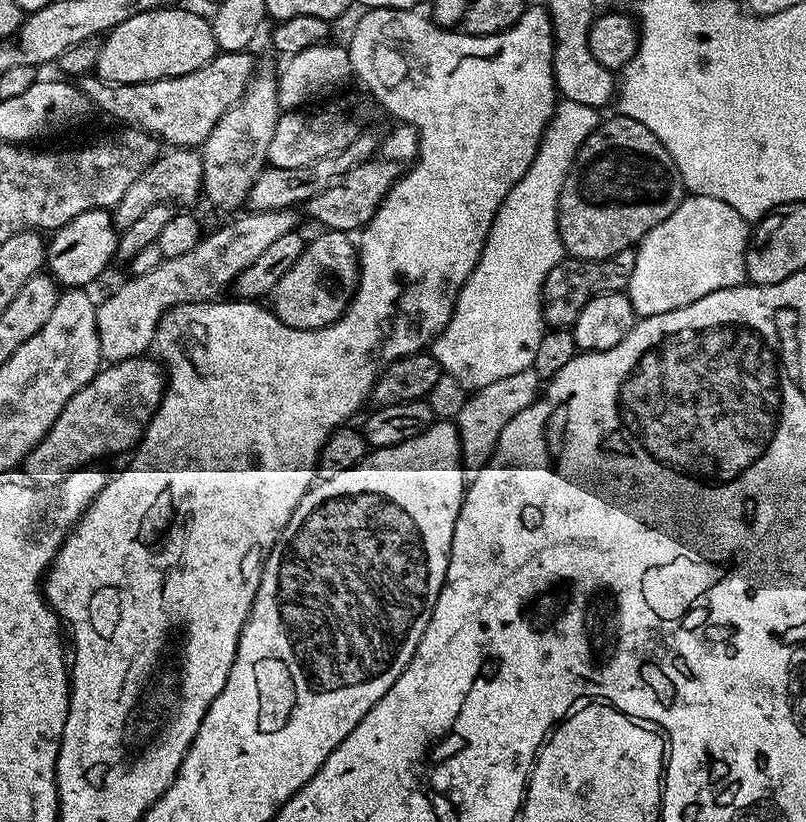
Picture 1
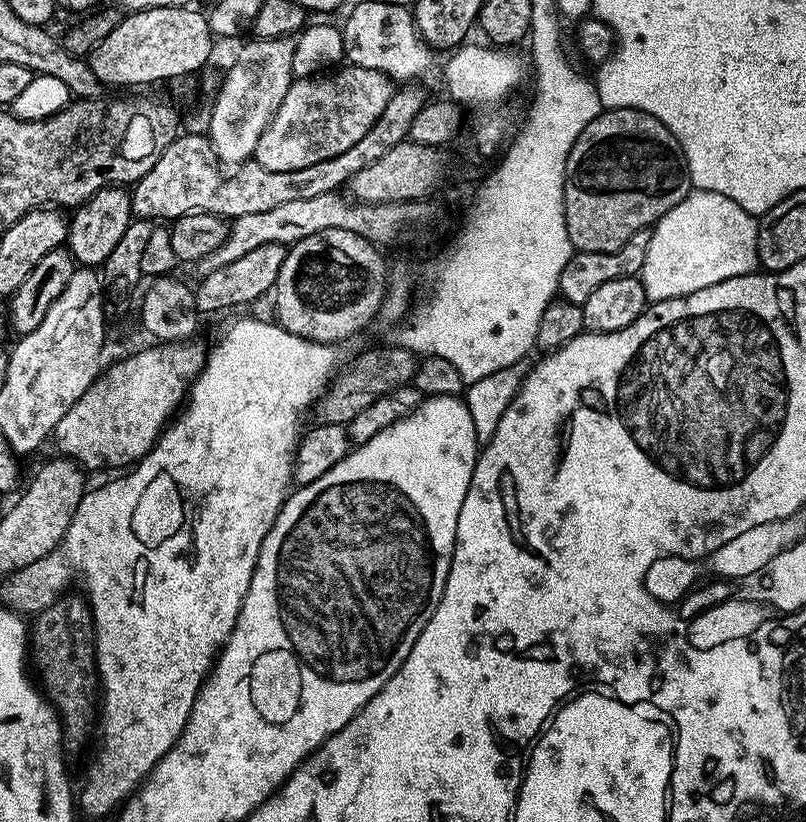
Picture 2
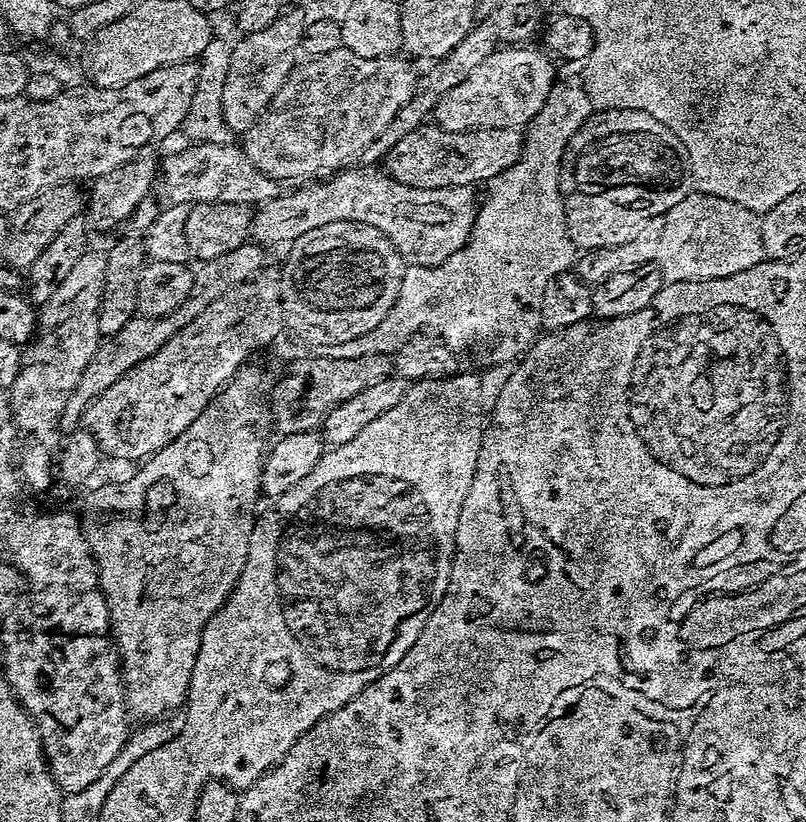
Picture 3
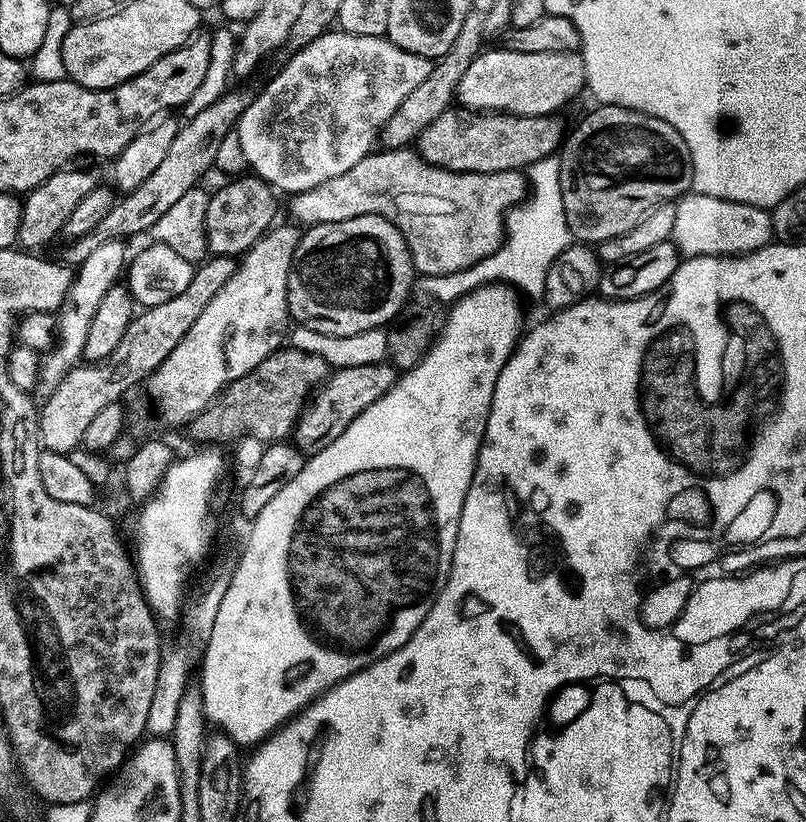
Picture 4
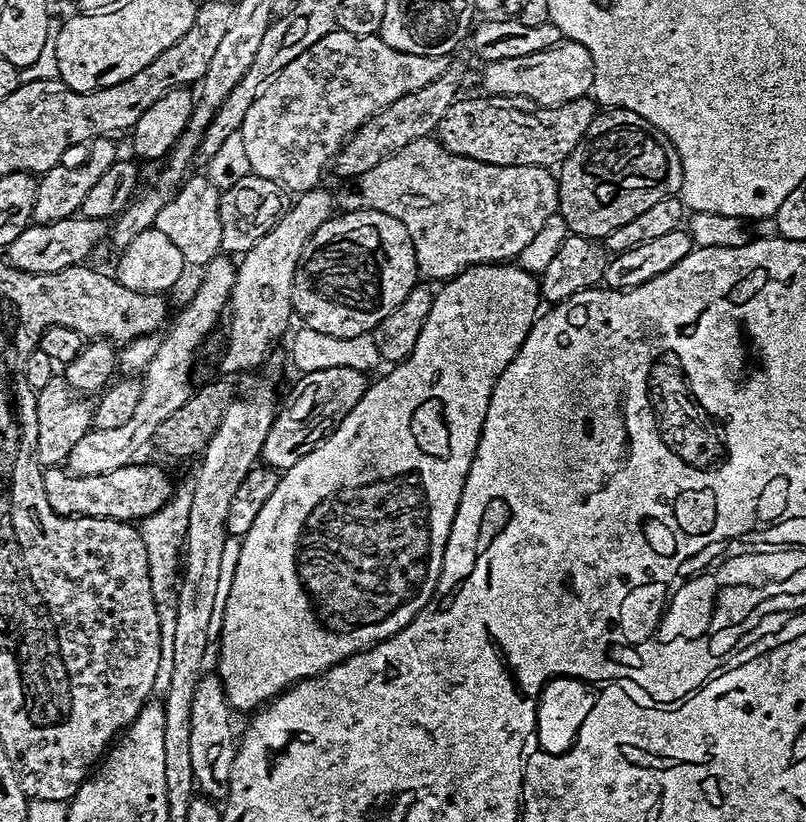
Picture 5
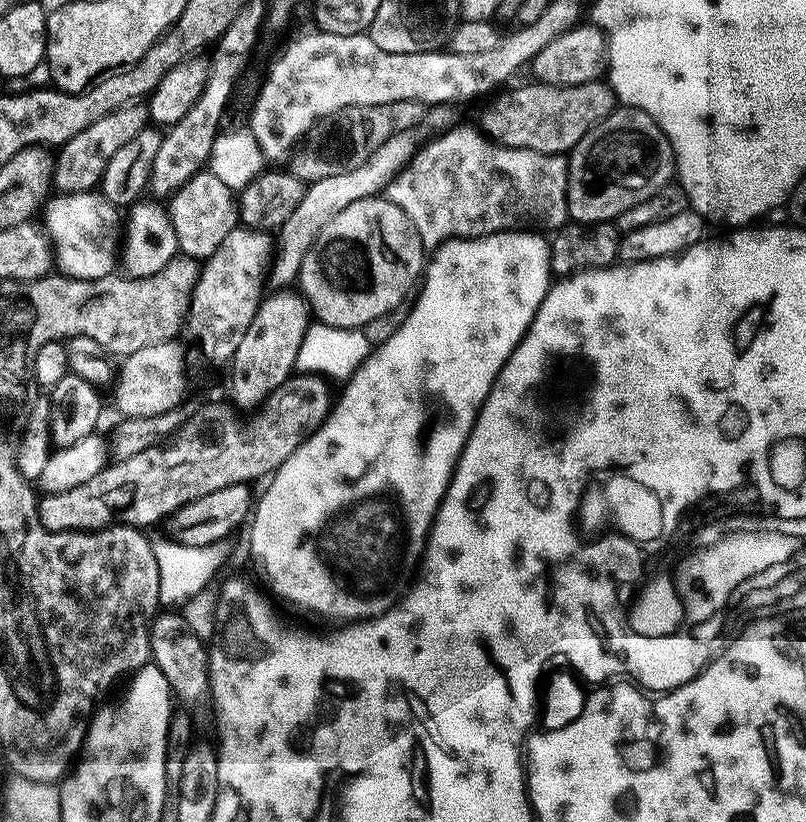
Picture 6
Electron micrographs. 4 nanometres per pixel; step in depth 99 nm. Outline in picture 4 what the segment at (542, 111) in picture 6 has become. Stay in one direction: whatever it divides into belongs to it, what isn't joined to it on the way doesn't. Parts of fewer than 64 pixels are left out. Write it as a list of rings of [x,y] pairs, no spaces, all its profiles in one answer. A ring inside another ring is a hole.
[[[449,110],[434,118],[426,130],[422,130],[418,141],[418,151],[430,164],[438,168],[449,167],[454,172],[505,172],[524,170],[534,162],[553,155],[561,147],[566,136],[564,124],[559,115],[513,116],[506,112],[487,110]]]

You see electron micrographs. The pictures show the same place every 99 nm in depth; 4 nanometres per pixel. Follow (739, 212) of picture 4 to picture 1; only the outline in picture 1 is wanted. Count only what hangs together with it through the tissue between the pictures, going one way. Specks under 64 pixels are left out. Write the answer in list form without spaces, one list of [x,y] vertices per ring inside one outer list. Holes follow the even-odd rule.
[[[685,195],[674,214],[650,229],[635,249],[634,274],[630,274],[626,294],[637,317],[673,312],[682,306],[690,306],[690,302],[698,302],[698,298],[706,298],[706,294],[714,294],[714,290],[726,290],[745,283],[748,280],[746,250],[749,239],[749,221],[744,220],[734,206],[726,206],[726,202],[718,198]]]

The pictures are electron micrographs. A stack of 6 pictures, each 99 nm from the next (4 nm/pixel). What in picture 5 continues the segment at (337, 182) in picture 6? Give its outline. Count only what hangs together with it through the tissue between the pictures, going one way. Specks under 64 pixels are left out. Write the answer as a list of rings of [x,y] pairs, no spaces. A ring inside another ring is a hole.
[[[317,186],[310,189],[309,192],[299,193],[293,200],[296,201],[293,204],[291,201],[287,205],[286,211],[277,220],[273,228],[249,252],[243,253],[241,260],[244,261],[239,261],[236,282],[230,301],[230,311],[226,316],[226,324],[228,320],[228,345],[225,346],[224,357],[220,360],[220,368],[224,372],[240,372],[239,374],[242,374],[247,370],[255,369],[252,367],[263,360],[264,355],[268,352],[268,347],[287,330],[288,319],[293,319],[292,283],[300,255],[306,246],[306,242],[310,242],[310,238],[318,230],[318,226],[322,226],[325,220],[333,215],[334,196],[331,196],[324,189],[324,186]]]

